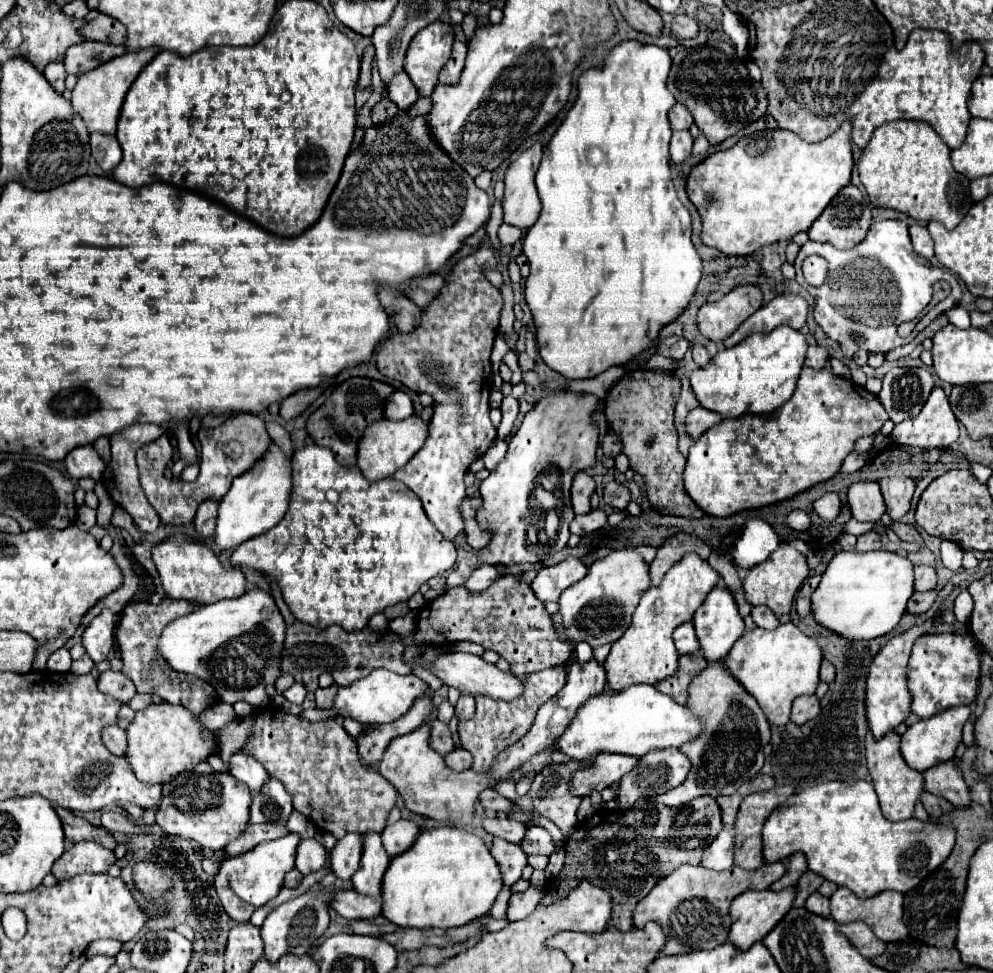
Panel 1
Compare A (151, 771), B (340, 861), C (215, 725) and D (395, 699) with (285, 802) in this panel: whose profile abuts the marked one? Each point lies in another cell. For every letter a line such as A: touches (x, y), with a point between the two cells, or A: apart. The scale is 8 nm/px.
A: apart
B: apart
C: apart
D: apart

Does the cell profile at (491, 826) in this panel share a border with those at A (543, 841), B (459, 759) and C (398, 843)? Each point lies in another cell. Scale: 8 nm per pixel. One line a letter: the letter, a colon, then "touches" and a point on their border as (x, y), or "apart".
A: touches (523, 836)
B: apart
C: apart

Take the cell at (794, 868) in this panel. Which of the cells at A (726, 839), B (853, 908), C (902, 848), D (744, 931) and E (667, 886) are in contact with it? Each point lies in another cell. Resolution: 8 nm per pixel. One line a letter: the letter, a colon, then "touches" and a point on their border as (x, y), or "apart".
A: apart
B: apart
C: touches (802, 854)
D: touches (782, 889)
E: touches (781, 876)

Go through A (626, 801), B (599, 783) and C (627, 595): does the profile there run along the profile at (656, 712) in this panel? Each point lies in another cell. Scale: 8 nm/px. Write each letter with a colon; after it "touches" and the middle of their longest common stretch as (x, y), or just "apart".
A: touches (658, 748)
B: touches (617, 753)
C: apart

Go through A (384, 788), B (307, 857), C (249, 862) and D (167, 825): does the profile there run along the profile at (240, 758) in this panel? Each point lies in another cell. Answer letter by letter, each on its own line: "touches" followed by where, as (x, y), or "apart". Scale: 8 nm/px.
A: touches (257, 760)
B: apart
C: apart
D: touches (239, 780)

